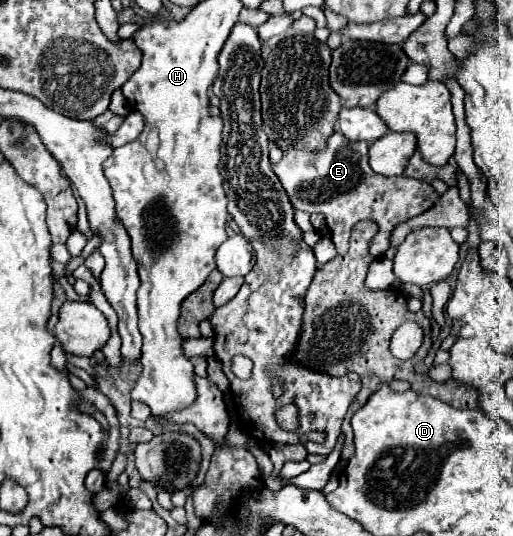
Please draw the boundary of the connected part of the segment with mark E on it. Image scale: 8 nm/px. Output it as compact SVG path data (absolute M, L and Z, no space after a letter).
M335 132L323 152L291 150L277 166L273 166L273 170L287 190L293 208L309 214L321 212L325 216L337 254L347 252L353 224L361 220L373 220L379 226L379 232L371 240L369 252L371 256L379 258L389 248L391 230L399 222L427 212L439 202L439 194L431 184L417 182L413 178L375 174L367 164L367 150L367 142L351 142L341 132Z

